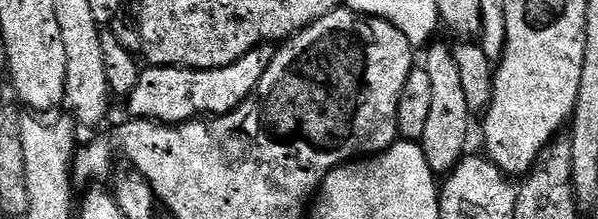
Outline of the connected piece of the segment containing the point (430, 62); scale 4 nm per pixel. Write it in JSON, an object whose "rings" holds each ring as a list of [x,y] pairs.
{"rings":[[[427,47],[422,68],[430,72],[430,81],[434,83],[434,100],[430,107],[430,117],[426,120],[426,128],[422,132],[418,145],[426,156],[433,174],[447,176],[452,169],[469,153],[468,133],[472,130],[473,115],[466,108],[466,96],[462,89],[462,79],[458,77],[458,64],[454,64],[454,56],[449,47]]]}

